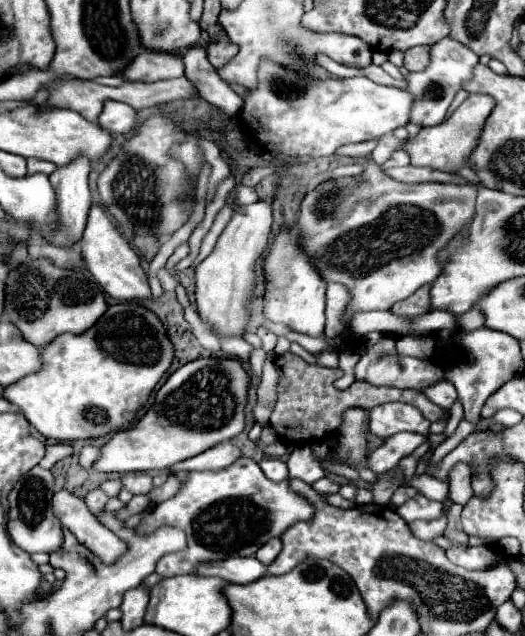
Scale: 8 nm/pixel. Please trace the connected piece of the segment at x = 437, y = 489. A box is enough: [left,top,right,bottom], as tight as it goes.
[412,473,449,502]

